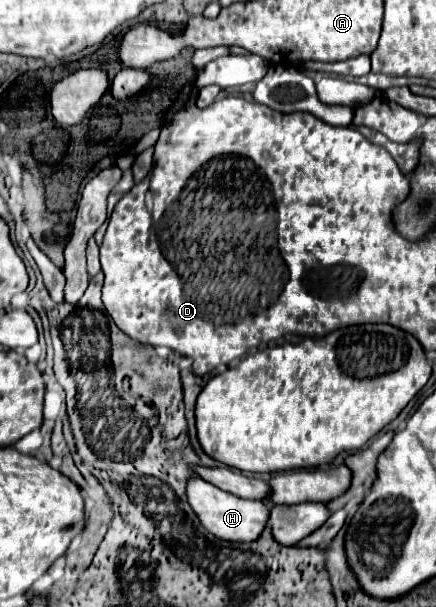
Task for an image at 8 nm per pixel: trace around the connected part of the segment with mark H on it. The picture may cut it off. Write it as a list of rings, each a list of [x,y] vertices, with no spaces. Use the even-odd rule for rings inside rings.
[[[188,478],[186,498],[188,498],[192,512],[198,516],[200,524],[210,534],[214,534],[216,538],[222,538],[222,540],[240,540],[240,542],[256,540],[260,536],[260,532],[264,530],[264,526],[268,522],[268,514],[270,514],[270,510],[258,500],[244,500],[244,498],[232,496],[232,494],[228,494],[212,484],[206,484],[204,480],[196,480],[196,478]]]

